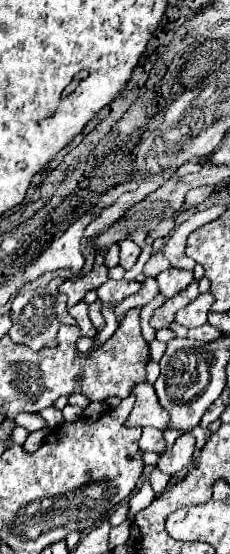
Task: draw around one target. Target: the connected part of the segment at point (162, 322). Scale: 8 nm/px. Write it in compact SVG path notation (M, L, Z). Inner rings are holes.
M192 282L192 284L188 284L188 288L184 288L182 292L174 294L172 298L168 298L168 300L152 314L150 326L156 328L156 330L158 330L158 328L168 328L170 322L174 320L174 314L176 314L180 308L184 308L186 304L190 304L196 296L198 296L198 284Z

